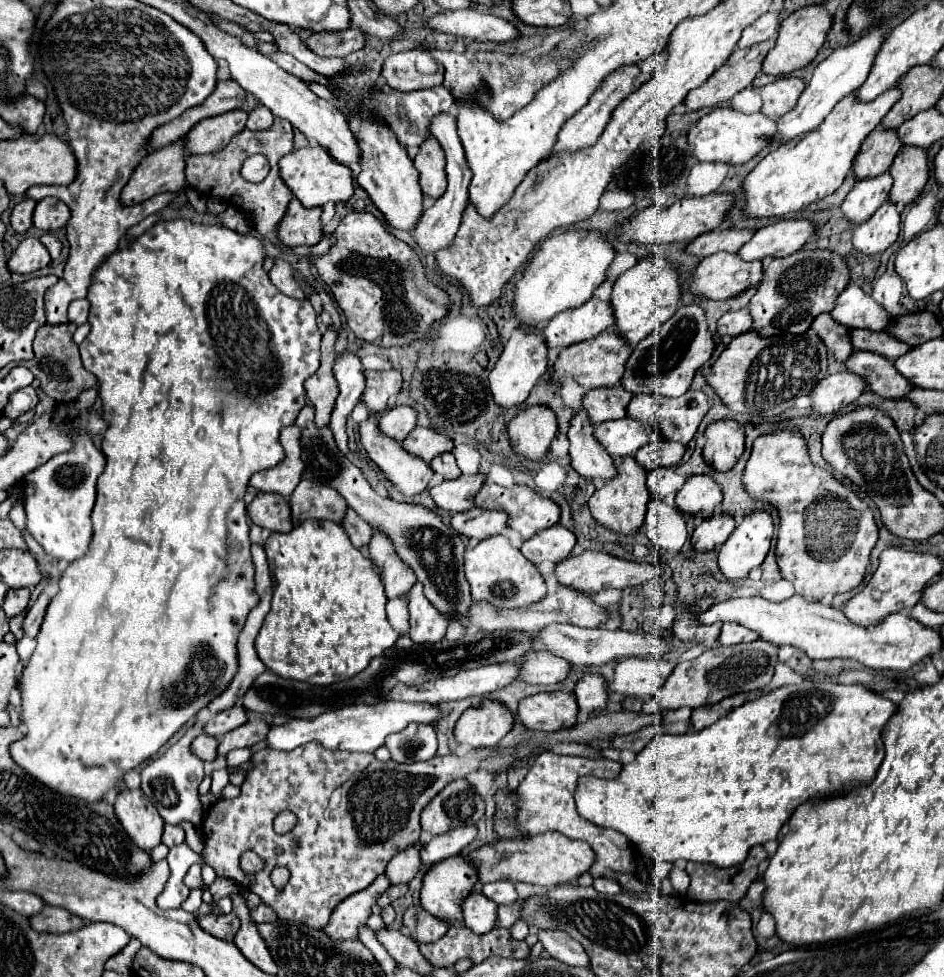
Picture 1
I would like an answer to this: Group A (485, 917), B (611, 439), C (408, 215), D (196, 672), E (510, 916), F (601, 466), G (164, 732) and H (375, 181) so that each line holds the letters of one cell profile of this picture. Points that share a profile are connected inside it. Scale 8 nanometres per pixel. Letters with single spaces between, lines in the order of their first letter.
A
B
C H
D G
E
F

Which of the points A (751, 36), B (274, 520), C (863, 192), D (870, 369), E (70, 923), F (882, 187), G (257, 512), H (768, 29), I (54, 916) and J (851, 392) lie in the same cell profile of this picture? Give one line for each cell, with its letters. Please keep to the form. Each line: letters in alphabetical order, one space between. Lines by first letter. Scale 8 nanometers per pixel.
A H
B G
C F
D
E I
J

